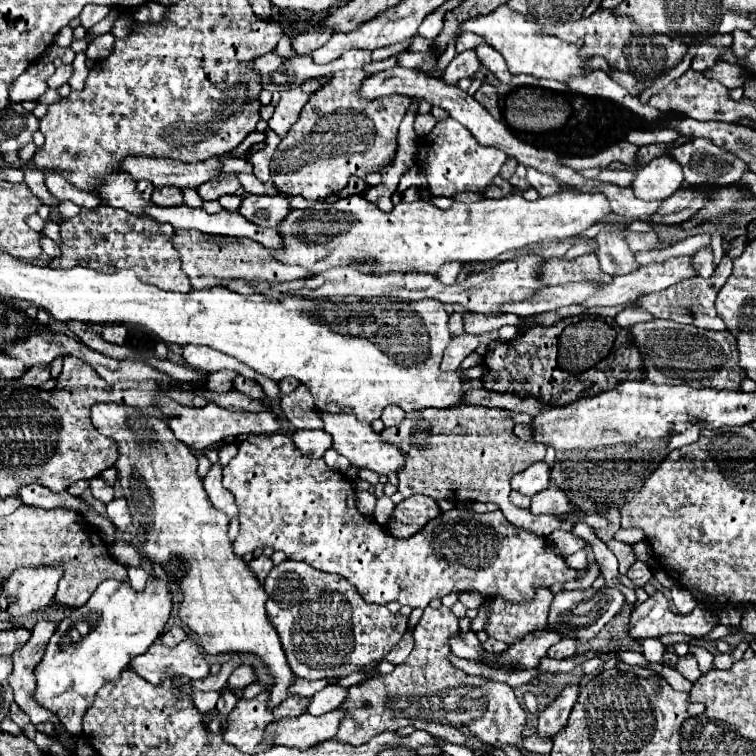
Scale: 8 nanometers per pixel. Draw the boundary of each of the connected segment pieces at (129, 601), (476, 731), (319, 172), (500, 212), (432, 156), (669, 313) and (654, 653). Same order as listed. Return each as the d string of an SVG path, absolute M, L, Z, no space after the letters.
M171 562L171 568L165 570L167 578L151 578L141 592L135 592L129 584L121 584L119 580L105 580L85 606L71 610L71 614L59 622L57 632L45 648L43 660L33 670L37 680L33 698L39 706L57 714L71 734L81 732L83 714L93 706L97 690L111 680L119 680L125 666L129 666L135 656L147 652L163 632L171 614L171 574L179 576L179 570L181 562Z
M425 608L413 630L415 646L409 658L395 666L391 674L373 676L347 688L347 696L337 708L343 712L343 720L339 722L339 732L333 740L361 746L377 732L413 726L453 744L465 744L467 738L477 738L485 746L505 746L507 722L525 720L525 714L509 716L509 704L519 704L509 684L487 680L483 676L469 676L451 664L449 640L459 634L459 618L449 608Z
M341 70L337 72L329 84L311 94L309 102L301 110L299 120L287 132L287 136L279 142L273 158L271 158L271 176L281 176L285 184L297 184L297 195L308 201L324 201L331 194L341 192L351 176L365 178L371 172L379 172L387 166L397 150L397 128L411 104L407 96L385 96L377 100L365 100L357 96L357 88L367 72L359 70Z
M563 190L561 194L539 198L537 202L527 202L523 194L511 194L501 200L481 200L475 204L455 202L449 210L439 210L427 202L399 202L391 212L381 212L377 204L369 202L361 194L341 198L337 202L317 202L305 210L291 210L291 214L277 226L279 236L285 240L285 248L271 248L269 254L283 264L297 264L311 274L321 274L329 268L345 268L353 262L373 262L373 274L391 272L425 272L437 274L437 270L447 262L487 262L497 258L507 250L517 250L543 240L557 240L581 234L589 226L601 222L601 218L611 212L609 202L603 194L583 194L573 190Z
M451 117L437 122L435 128L424 138L428 142L419 142L417 156L419 166L429 182L429 192L433 196L455 196L467 190L485 192L485 188L493 182L507 160L507 154L499 148L477 144L473 134Z
M723 256L723 260L719 262L719 266L715 268L711 278L693 276L693 278L681 280L681 282L677 282L677 284L661 290L661 292L641 296L633 304L633 308L645 310L645 312L653 314L655 318L669 318L669 320L675 320L675 322L693 324L693 326L709 328L709 330L725 330L725 322L719 318L719 314L715 310L715 298L717 298L717 292L721 290L721 286L727 282L729 276L731 276L731 258Z
M657 638L637 640L643 650L644 657L650 662L659 662L664 656L664 645Z

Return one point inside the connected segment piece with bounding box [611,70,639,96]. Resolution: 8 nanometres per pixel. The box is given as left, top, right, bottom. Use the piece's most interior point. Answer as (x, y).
(623, 79)

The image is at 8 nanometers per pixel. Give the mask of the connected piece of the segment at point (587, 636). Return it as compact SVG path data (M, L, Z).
M589 588L589 590L561 590L555 594L553 604L551 604L551 612L549 612L549 630L559 632L561 636L579 640L579 642L587 642L591 640L623 606L625 596L615 590L615 588Z

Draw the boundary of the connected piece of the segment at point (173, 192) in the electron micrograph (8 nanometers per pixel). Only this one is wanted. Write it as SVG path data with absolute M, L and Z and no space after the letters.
M173 186L157 188L153 192L153 202L159 206L179 206L179 204L183 204L183 192Z

